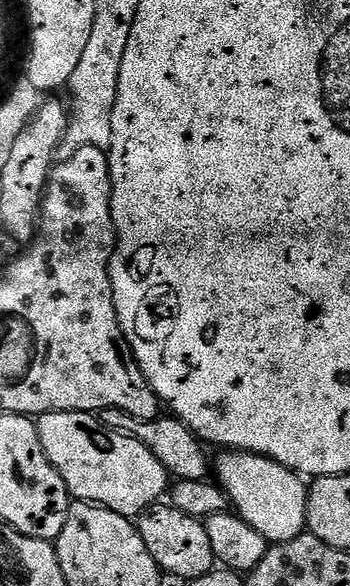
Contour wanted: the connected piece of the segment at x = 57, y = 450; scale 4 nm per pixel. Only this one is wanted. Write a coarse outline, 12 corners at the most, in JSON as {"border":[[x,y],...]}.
{"border":[[91,412],[35,421],[69,497],[139,518],[168,471]]}

